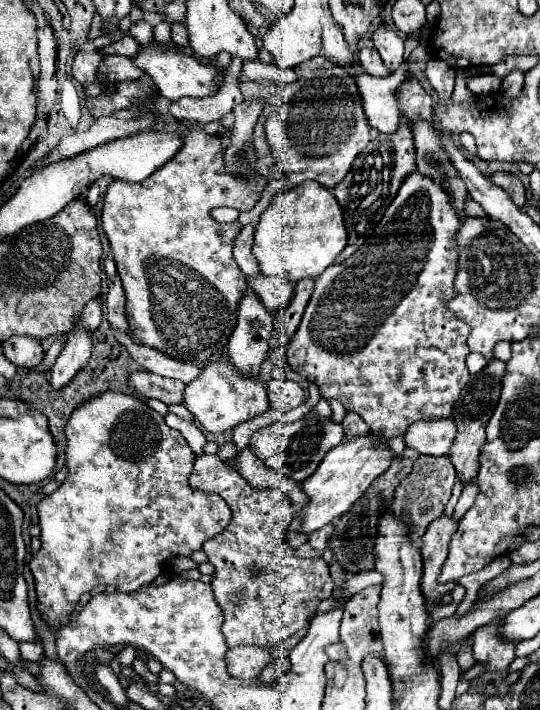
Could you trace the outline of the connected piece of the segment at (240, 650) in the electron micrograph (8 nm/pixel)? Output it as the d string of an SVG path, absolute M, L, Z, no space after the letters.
M234 647L226 653L228 673L232 677L242 679L254 679L262 673L262 669L270 663L274 663L274 649L268 647Z

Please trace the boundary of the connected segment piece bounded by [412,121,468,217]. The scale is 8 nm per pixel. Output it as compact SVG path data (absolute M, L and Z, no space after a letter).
M424 121L414 123L414 145L416 145L416 165L418 171L424 175L434 177L436 181L440 181L444 185L444 189L448 189L448 193L452 195L454 201L454 209L456 213L462 217L464 211L464 197L468 195L466 185L460 179L460 173L456 173L456 169L450 165L448 155L444 153L438 135L432 131L432 127Z

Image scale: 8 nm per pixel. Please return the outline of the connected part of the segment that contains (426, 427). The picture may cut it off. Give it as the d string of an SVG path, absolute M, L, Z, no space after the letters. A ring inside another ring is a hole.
M454 417L436 421L416 421L404 433L404 441L408 447L414 447L422 455L448 455L456 433L458 429Z

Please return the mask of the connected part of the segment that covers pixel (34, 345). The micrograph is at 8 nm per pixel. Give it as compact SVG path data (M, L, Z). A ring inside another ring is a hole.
M10 337L8 341L2 343L2 349L6 359L10 359L16 367L26 369L36 367L44 357L44 349L40 341L34 337Z

